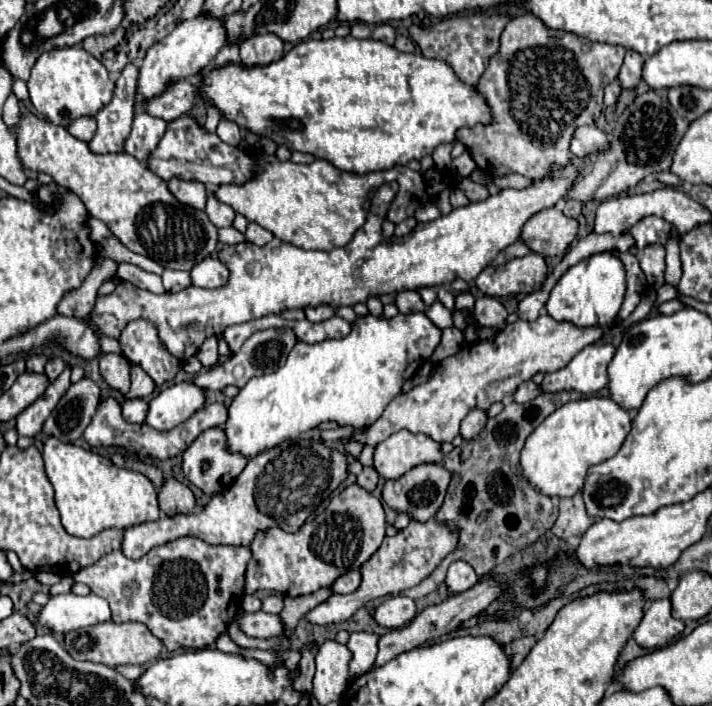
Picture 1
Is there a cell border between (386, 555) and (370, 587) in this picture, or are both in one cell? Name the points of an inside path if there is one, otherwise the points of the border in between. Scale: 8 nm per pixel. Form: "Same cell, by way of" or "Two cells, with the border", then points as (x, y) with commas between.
Same cell, by way of (377, 572)

